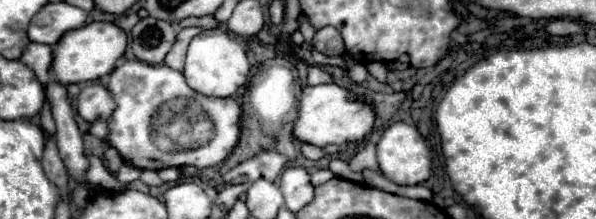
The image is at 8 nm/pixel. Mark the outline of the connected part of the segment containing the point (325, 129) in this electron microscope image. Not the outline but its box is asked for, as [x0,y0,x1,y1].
[293,83,375,147]

